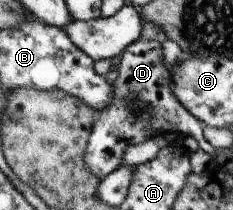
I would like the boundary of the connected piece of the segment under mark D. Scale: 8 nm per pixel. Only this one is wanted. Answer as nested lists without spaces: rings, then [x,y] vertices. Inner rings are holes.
[[[137,40],[126,47],[117,63],[118,77],[114,83],[116,97],[112,105],[108,105],[104,111],[98,113],[84,153],[84,163],[88,167],[86,171],[92,171],[101,180],[119,167],[118,163],[122,163],[124,147],[132,143],[142,143],[146,139],[168,133],[194,137],[197,142],[203,137],[202,121],[184,109],[170,89],[170,75],[164,67],[162,45],[158,41]],[[134,97],[140,97],[140,101],[146,105],[142,117],[138,119],[130,113],[132,109],[128,109],[132,107]]]

